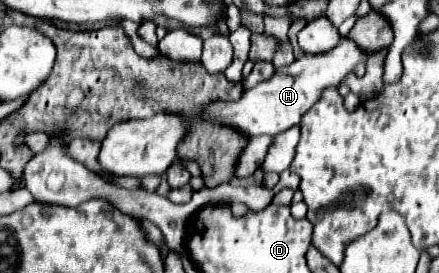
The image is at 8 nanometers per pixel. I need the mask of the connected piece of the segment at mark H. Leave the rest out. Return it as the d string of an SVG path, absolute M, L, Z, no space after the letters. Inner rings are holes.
M343 36L341 42L331 48L331 52L319 52L317 56L307 56L295 60L293 64L275 70L273 78L267 82L257 84L251 90L245 90L241 100L237 102L211 102L203 116L213 120L213 122L223 122L227 126L233 126L241 130L247 136L259 136L259 134L269 134L277 136L279 132L289 130L291 126L299 124L303 114L315 106L315 100L327 90L327 88L339 88L339 84L345 82L349 74L355 72L359 64L367 64L369 52L359 48L349 36Z

